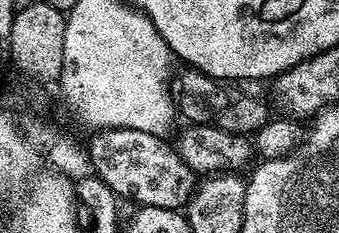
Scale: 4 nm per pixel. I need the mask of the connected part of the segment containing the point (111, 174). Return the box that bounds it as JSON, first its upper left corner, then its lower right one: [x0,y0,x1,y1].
[88,128,196,209]

